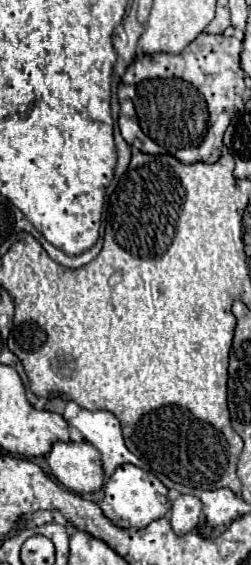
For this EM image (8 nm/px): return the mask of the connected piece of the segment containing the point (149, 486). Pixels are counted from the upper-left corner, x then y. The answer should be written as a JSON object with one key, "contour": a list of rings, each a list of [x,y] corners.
{"contour":[[[131,463],[117,467],[115,473],[105,481],[101,491],[103,497],[97,501],[97,505],[107,519],[113,519],[113,523],[117,523],[117,527],[141,529],[157,519],[163,519],[171,509],[167,487],[153,473],[147,473]]]}

